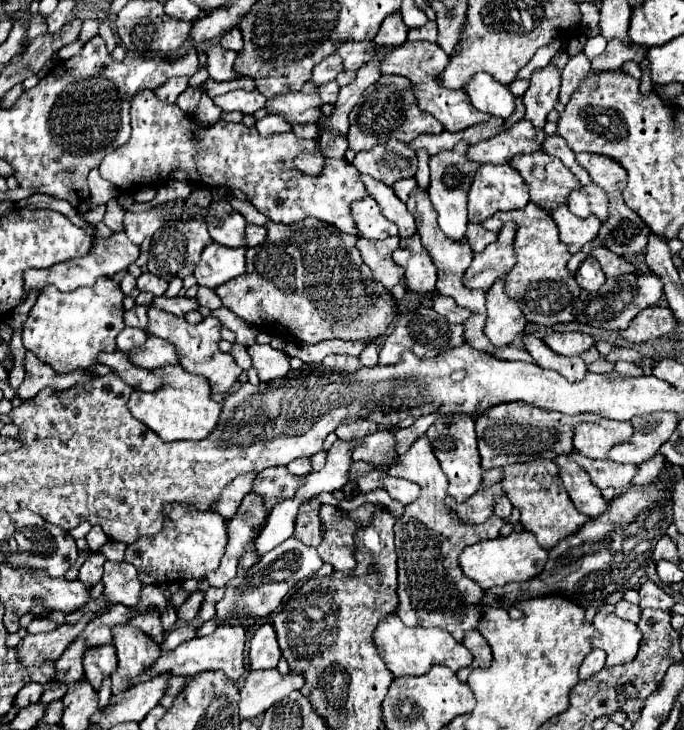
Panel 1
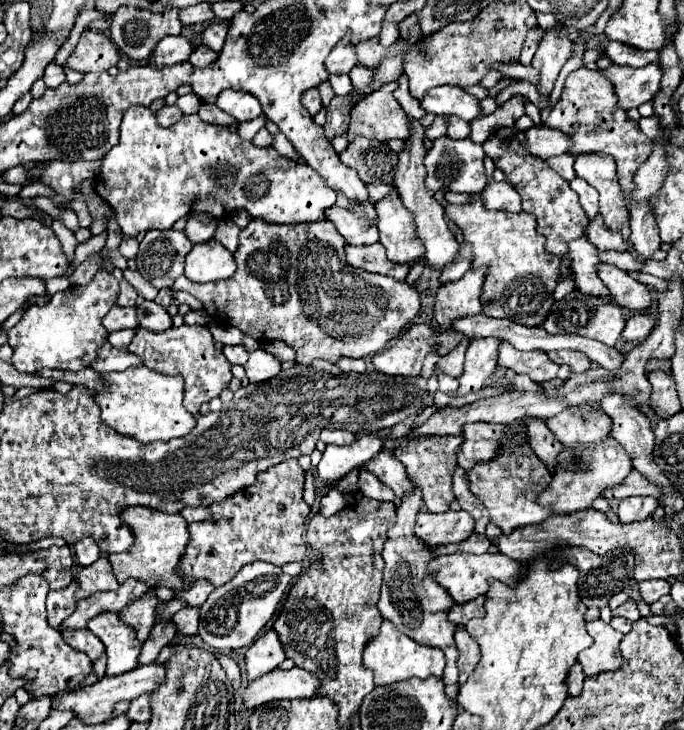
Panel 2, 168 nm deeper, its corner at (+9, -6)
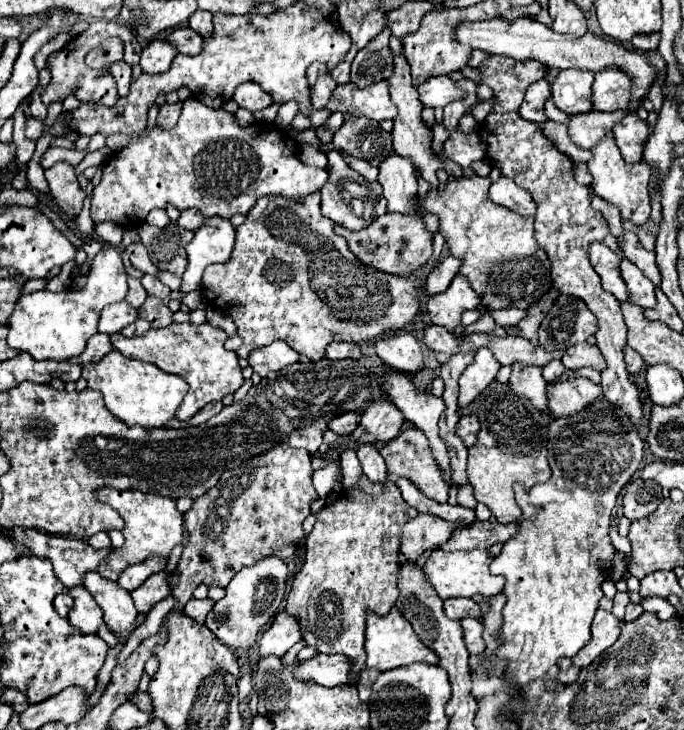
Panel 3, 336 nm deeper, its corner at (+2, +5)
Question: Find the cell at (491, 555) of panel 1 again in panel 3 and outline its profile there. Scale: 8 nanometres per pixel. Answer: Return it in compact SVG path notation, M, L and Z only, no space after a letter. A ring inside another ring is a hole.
M435 548L427 558L423 572L427 580L433 584L439 598L471 598L475 594L494 596L502 591L505 578L492 575L489 571L491 558L487 558L487 550L471 550L471 552L443 552Z

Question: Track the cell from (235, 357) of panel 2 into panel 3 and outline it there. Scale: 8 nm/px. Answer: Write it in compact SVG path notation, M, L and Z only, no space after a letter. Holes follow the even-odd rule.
M319 192L305 196L303 200L283 200L283 196L263 196L255 208L247 214L245 222L237 228L231 260L225 264L209 266L203 272L203 294L211 296L211 304L221 312L227 310L237 326L237 334L245 340L237 350L239 358L247 358L251 350L271 344L273 340L285 340L297 354L313 360L325 356L325 346L331 342L365 342L391 328L403 328L419 310L419 276L427 276L445 244L445 238L435 234L433 256L417 272L409 276L391 276L363 266L351 252L347 242L333 232L333 222L321 214Z

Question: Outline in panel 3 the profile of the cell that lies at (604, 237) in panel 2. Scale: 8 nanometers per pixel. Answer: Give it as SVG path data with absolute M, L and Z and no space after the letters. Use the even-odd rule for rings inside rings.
M625 230L625 240L623 240L623 254L625 258L629 258L635 266L639 266L645 276L655 284L659 286L659 280L661 280L661 272L659 272L659 266L657 266L657 260L655 260L655 252L647 252L635 234L631 234L629 230Z

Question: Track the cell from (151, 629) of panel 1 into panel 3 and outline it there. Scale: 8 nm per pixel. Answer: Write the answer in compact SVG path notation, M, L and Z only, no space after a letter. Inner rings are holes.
M161 570L145 580L137 590L131 592L133 602L139 612L149 612L153 604L167 598L171 594L171 576L175 576L175 570Z

